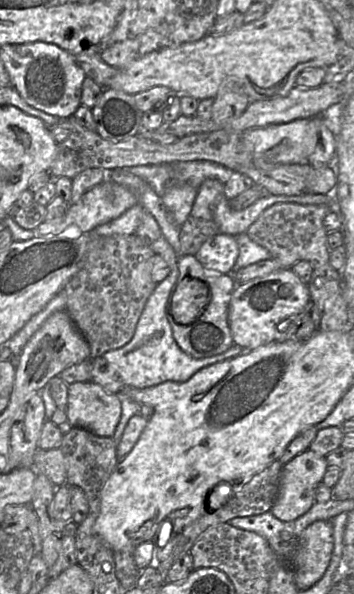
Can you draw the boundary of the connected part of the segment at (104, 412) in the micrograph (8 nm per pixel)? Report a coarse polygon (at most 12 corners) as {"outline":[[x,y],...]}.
{"outline":[[93,382],[68,385],[67,421],[112,437],[120,395]]}

